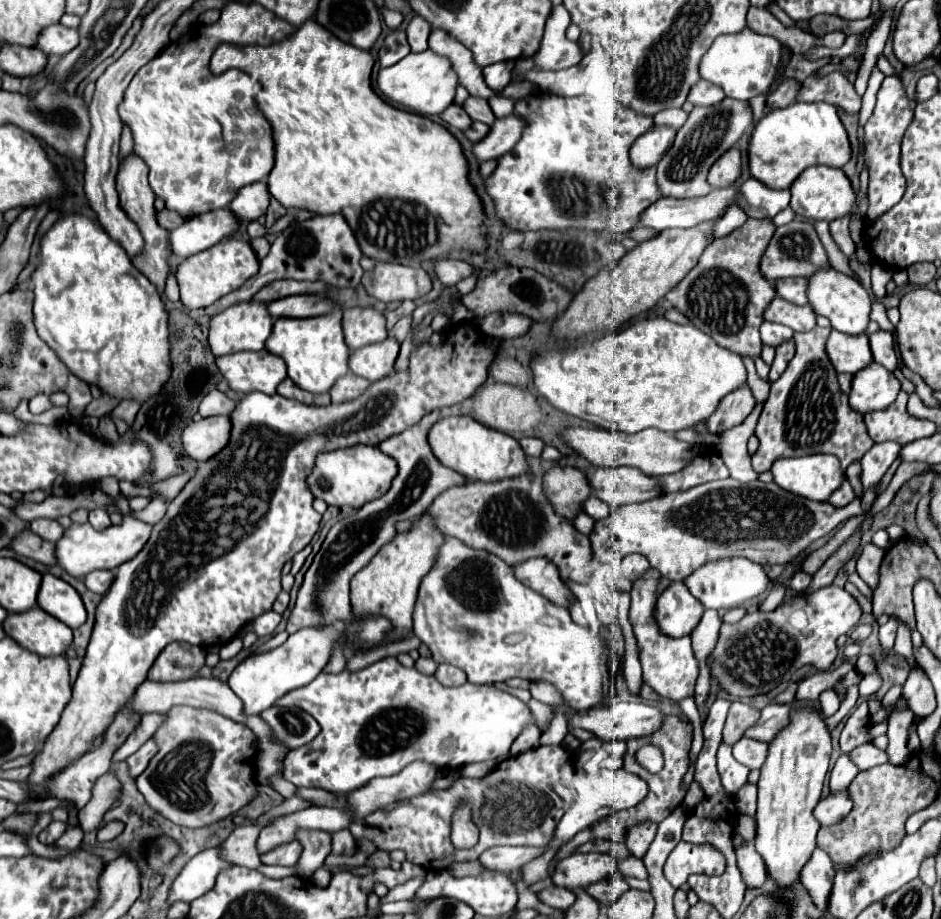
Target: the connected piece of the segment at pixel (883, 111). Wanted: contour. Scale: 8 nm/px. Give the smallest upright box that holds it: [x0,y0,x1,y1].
[863,77,915,221]

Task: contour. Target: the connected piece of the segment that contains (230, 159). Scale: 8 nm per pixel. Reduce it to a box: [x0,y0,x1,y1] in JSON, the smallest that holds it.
[119,1,295,219]

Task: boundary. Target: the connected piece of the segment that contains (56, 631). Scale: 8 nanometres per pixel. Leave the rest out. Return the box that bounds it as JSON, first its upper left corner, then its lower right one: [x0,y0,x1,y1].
[3,607,73,657]

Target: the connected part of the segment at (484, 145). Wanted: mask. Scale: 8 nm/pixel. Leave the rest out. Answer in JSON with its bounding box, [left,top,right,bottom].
[473,115,523,161]

